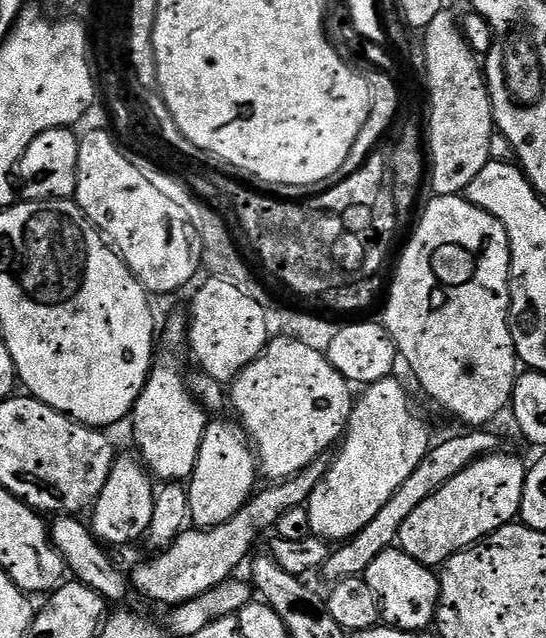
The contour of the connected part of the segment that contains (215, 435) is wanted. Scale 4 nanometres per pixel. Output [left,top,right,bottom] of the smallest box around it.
[187,420,259,529]

